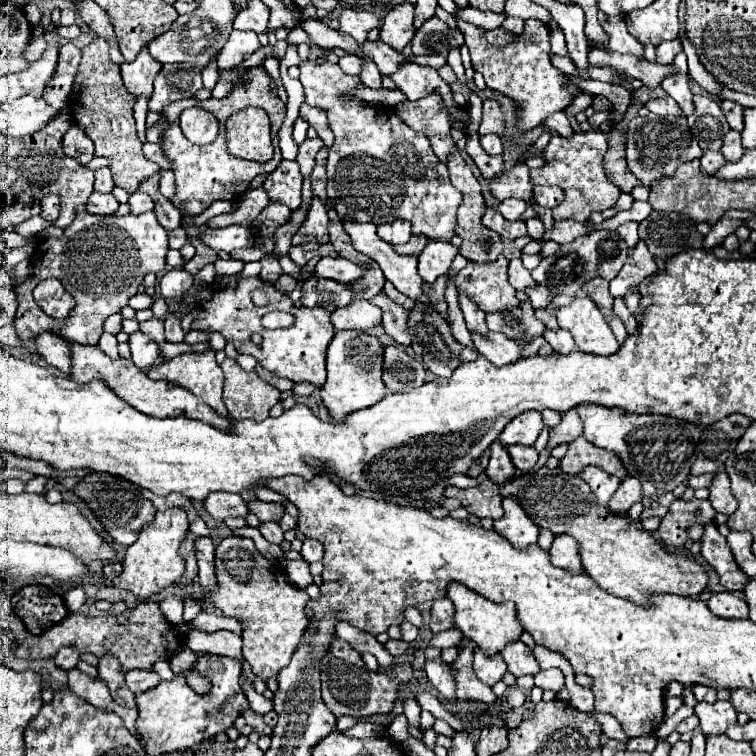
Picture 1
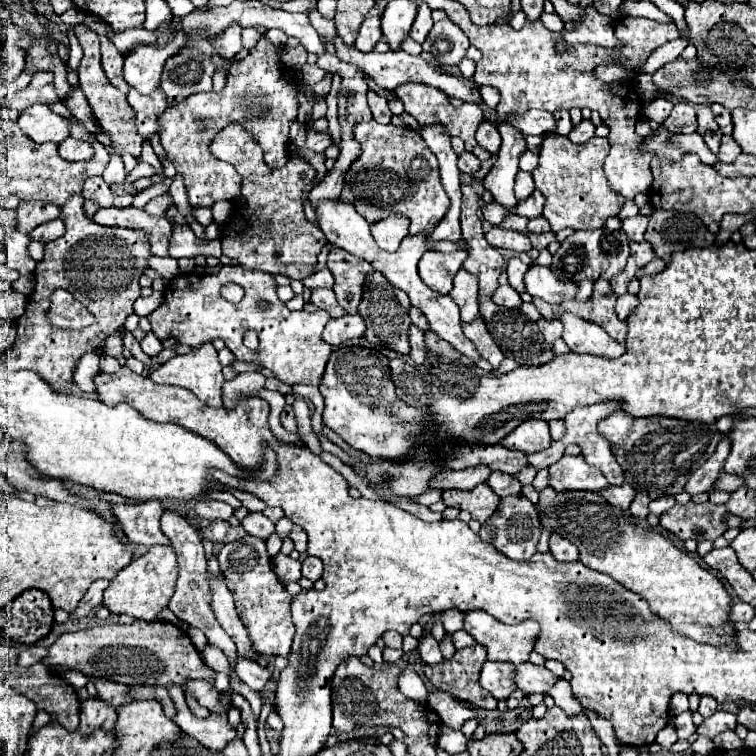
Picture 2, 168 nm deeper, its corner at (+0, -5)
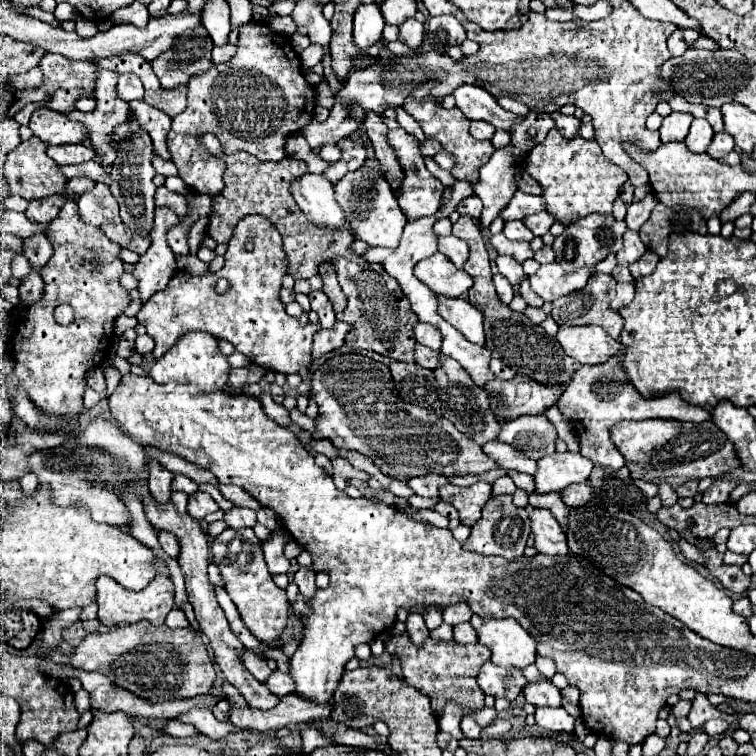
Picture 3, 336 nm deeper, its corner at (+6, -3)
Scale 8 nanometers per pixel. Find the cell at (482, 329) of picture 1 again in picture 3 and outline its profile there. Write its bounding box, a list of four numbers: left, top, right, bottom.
[437,236,469,268]

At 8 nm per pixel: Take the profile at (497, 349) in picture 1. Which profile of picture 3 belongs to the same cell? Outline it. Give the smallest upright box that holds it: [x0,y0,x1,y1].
[437,294,485,346]

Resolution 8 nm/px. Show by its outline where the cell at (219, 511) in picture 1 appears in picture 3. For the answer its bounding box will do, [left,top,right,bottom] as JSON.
[187,492,219,520]

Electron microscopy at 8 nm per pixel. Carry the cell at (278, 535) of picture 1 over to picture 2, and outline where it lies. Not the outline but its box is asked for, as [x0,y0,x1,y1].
[241,514,275,540]

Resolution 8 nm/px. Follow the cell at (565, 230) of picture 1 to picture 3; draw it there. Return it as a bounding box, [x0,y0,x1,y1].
[503,222,533,242]

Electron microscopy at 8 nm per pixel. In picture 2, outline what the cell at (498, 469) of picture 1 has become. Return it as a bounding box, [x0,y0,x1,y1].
[487,472,521,496]

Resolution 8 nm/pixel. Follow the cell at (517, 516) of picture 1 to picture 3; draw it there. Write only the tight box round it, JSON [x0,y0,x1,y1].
[461,496,531,560]

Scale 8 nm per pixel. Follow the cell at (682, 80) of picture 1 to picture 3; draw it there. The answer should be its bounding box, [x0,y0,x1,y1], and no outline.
[659,112,693,142]

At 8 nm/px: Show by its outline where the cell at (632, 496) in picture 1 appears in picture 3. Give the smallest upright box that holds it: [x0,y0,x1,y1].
[559,484,591,506]

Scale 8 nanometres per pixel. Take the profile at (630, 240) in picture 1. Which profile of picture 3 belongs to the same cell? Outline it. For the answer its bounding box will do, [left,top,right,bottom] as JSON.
[625,194,659,232]

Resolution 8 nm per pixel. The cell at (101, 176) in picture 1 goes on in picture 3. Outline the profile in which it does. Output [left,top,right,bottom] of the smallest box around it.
[67,178,95,194]

